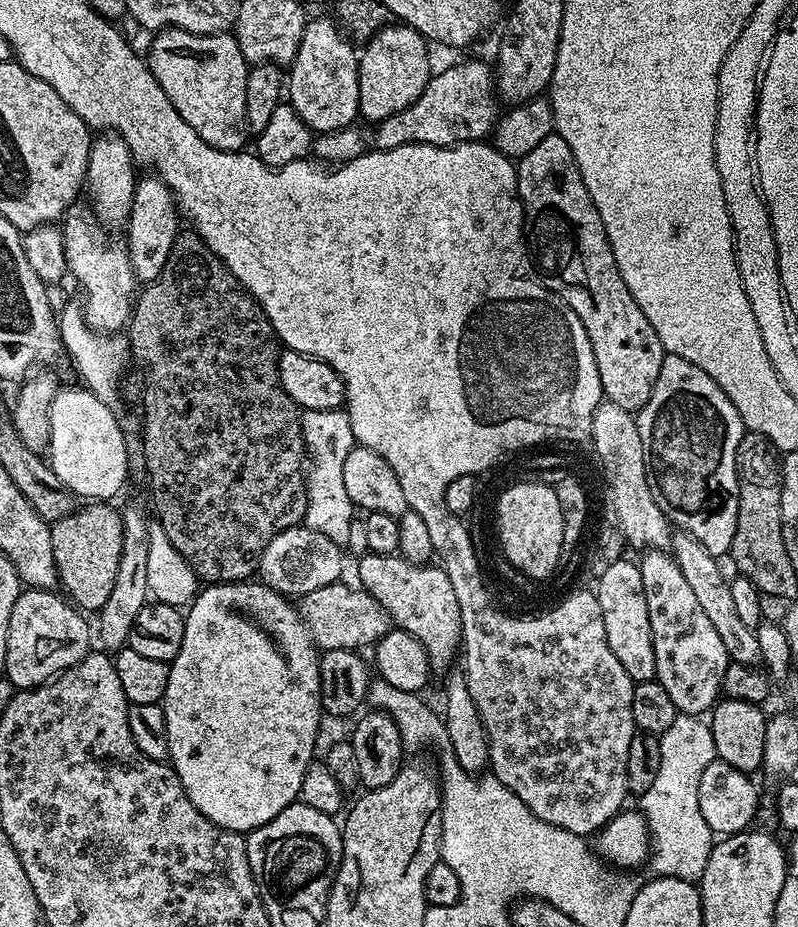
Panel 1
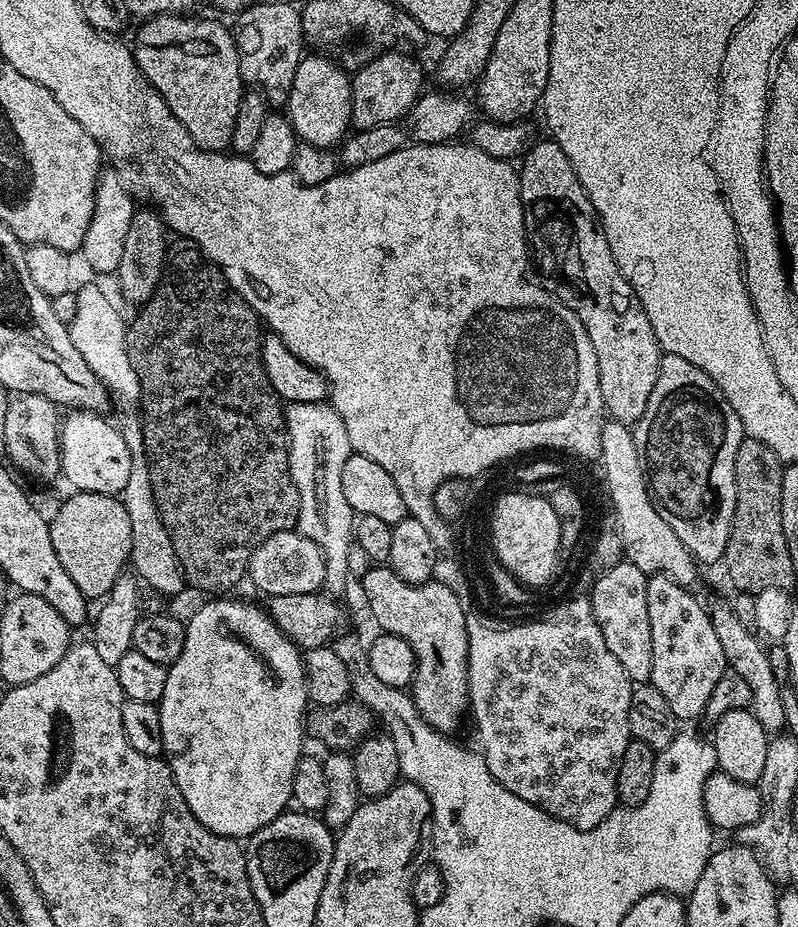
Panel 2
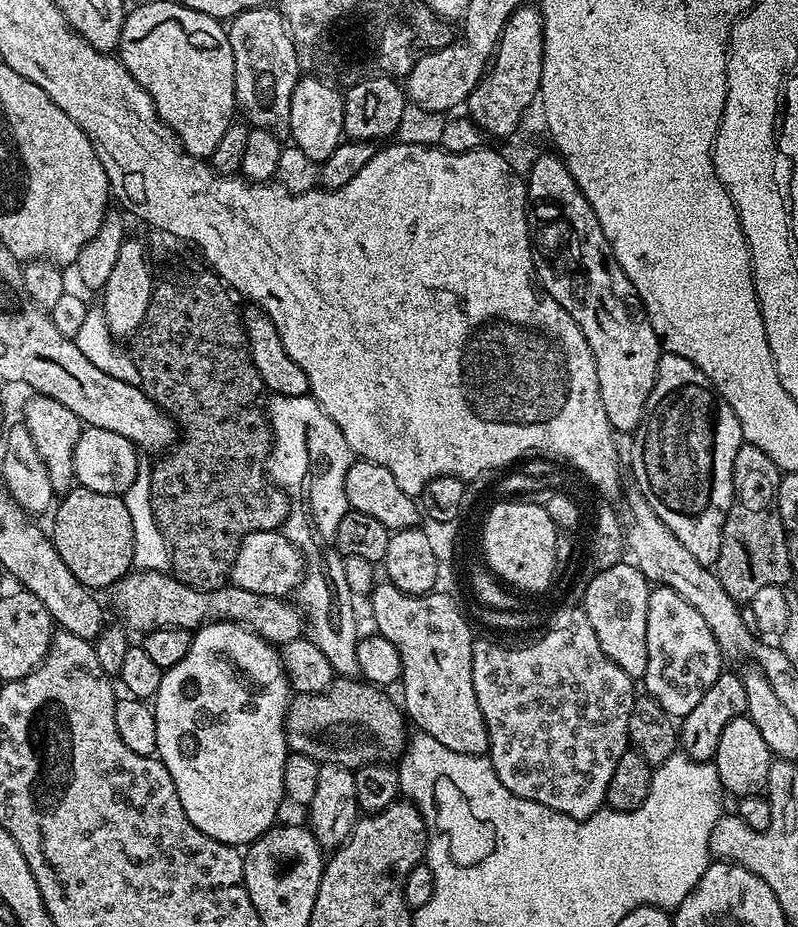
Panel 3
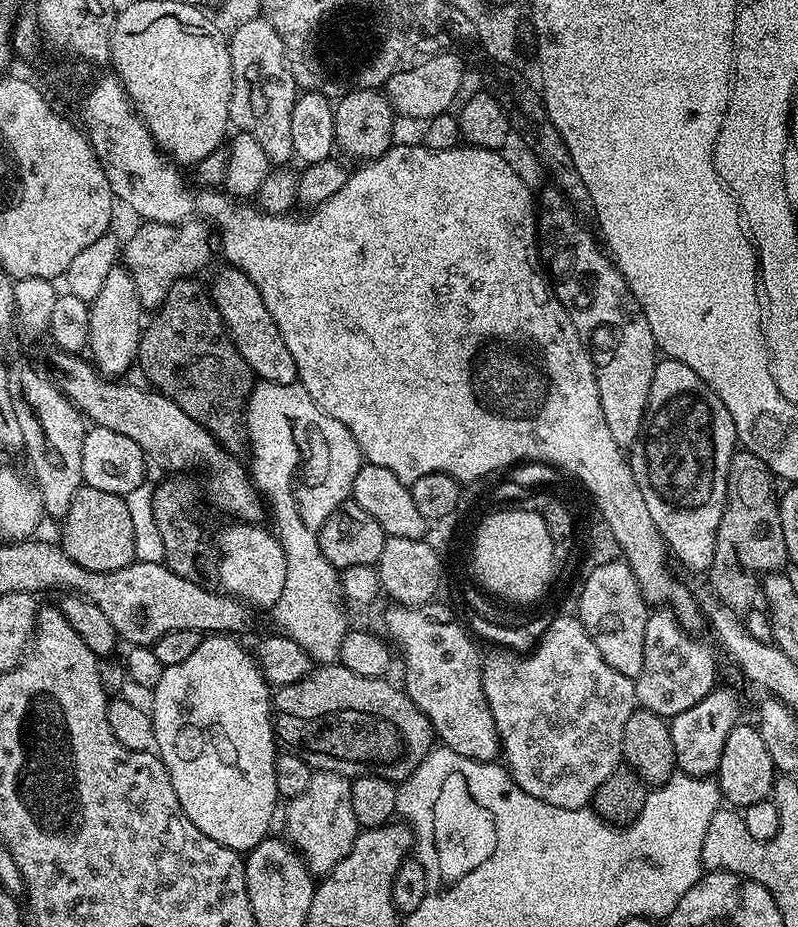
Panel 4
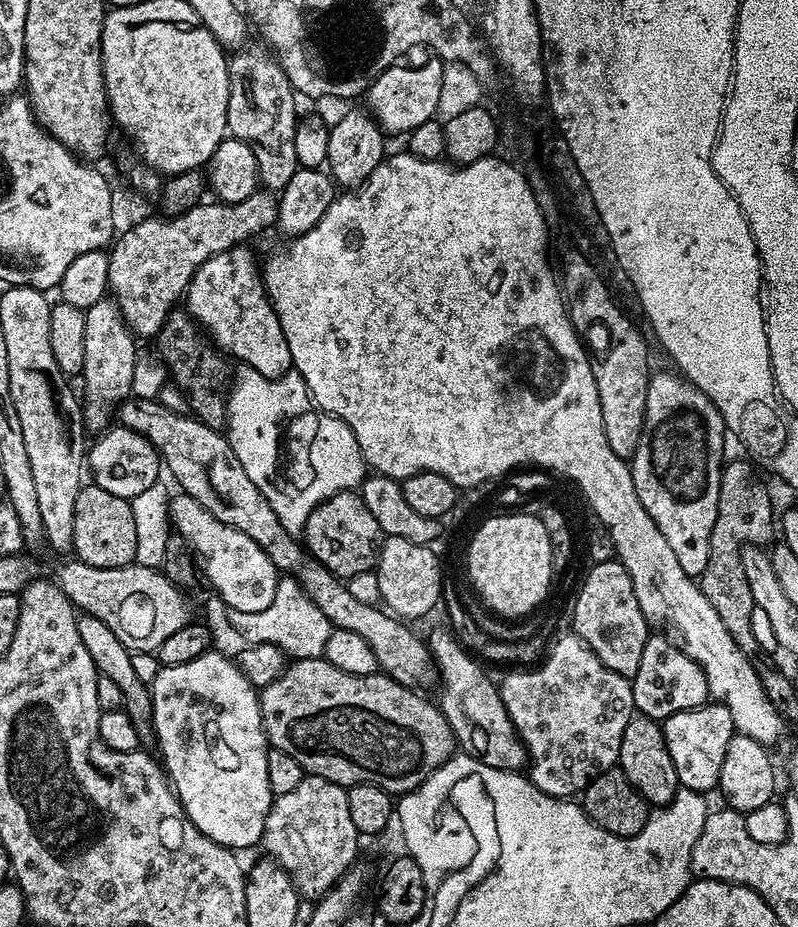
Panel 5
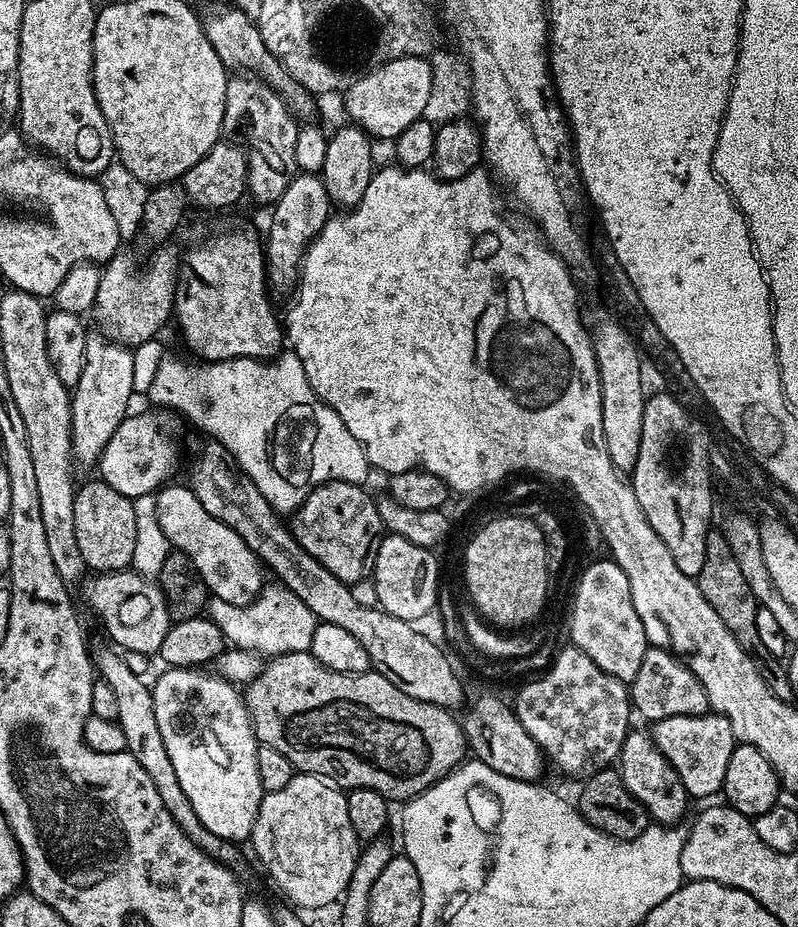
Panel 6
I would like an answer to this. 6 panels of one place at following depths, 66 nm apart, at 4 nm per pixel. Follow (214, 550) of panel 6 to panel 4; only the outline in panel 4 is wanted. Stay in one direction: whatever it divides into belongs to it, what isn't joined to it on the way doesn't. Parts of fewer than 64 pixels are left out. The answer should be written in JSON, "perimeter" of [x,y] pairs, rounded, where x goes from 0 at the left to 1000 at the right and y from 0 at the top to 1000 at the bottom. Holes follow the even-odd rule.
{"perimeter":[[[296,563],[289,566],[292,570],[281,570],[276,574],[276,630],[287,643],[294,643],[305,647],[307,652],[317,657],[338,658],[353,645],[353,632],[358,632],[358,598],[356,590],[346,581],[340,573],[333,574],[318,563]]]}

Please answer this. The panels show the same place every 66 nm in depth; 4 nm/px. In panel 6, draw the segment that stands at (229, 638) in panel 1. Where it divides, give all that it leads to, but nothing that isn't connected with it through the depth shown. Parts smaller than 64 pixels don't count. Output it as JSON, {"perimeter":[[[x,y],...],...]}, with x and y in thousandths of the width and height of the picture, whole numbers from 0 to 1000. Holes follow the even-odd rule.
{"perimeter":[[[207,720],[204,724],[195,738],[189,739],[193,775],[198,775],[198,789],[203,791],[203,800],[208,800],[208,813],[213,813],[218,835],[223,835],[223,848],[228,848],[233,861],[238,861],[243,878],[248,878],[253,891],[258,891],[263,900],[292,908],[310,907],[318,895],[332,853],[328,839],[323,839],[326,803],[302,743],[261,723]]]}

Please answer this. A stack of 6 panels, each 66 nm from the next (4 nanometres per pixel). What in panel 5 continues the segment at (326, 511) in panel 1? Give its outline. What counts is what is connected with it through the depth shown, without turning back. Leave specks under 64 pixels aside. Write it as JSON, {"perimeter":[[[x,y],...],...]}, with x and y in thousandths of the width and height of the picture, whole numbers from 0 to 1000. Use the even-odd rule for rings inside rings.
{"perimeter":[[[310,395],[297,398],[283,423],[286,476],[293,490],[298,490],[298,498],[303,498],[303,507],[308,507],[313,520],[318,520],[323,529],[328,529],[328,537],[333,537],[343,554],[348,554],[348,563],[353,563],[353,567],[365,578],[375,579],[383,567],[383,559],[393,554],[400,544],[425,531],[450,528],[456,521],[459,502],[449,481],[449,472],[444,472],[434,455],[411,444],[401,443],[392,436],[383,412],[370,399],[348,408],[333,408],[333,403],[323,403],[323,399]],[[365,619],[352,620],[343,636],[343,649],[333,658],[322,660],[284,661],[286,669],[307,686],[311,695],[342,695],[355,701],[357,709],[372,712],[395,712],[405,709],[409,701],[409,688],[414,688],[416,672],[393,654],[393,649],[376,631],[376,627]]]}

